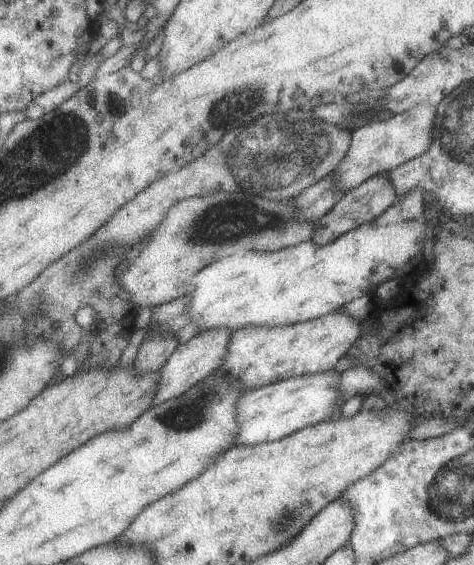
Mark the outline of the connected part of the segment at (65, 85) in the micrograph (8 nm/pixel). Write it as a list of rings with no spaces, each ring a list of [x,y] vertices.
[[[66,80],[49,91],[35,96],[24,109],[25,111],[23,111],[27,117],[26,119],[37,119],[43,114],[54,110],[59,104],[68,100],[80,87],[78,81],[71,83],[69,80]]]

